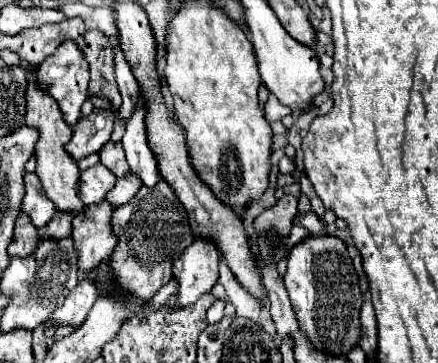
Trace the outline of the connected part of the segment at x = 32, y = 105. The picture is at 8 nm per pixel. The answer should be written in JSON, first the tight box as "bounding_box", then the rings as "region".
{"bounding_box":[25,66,83,214],"region":[[[37,66],[27,68],[27,92],[25,92],[25,100],[27,100],[25,122],[41,132],[39,142],[35,146],[35,158],[37,158],[35,172],[43,184],[45,194],[55,202],[59,212],[79,214],[79,212],[83,212],[83,202],[79,200],[79,194],[77,194],[79,168],[77,168],[77,162],[71,160],[71,154],[67,154],[67,150],[65,150],[65,144],[67,144],[67,140],[71,140],[73,130],[63,120],[63,114],[59,112],[59,104],[55,104],[55,100],[51,100],[51,96],[47,96],[47,92],[43,92],[39,88],[39,84],[35,80],[35,68]]]}

